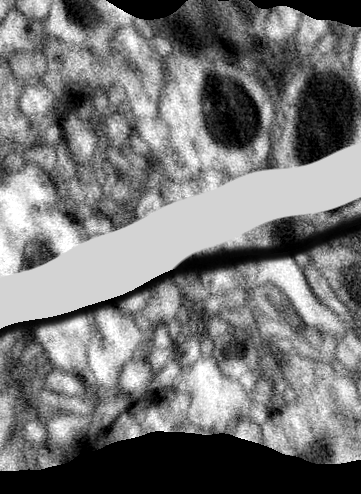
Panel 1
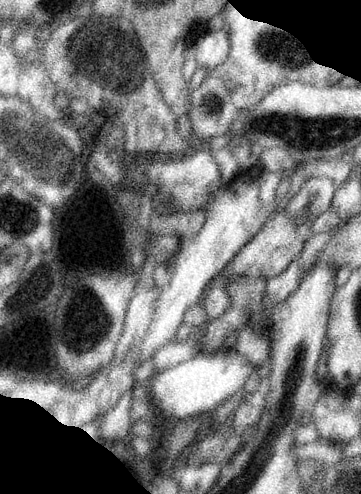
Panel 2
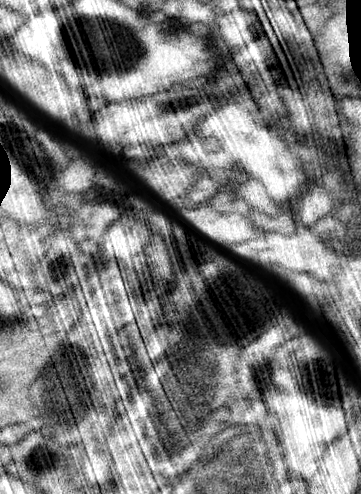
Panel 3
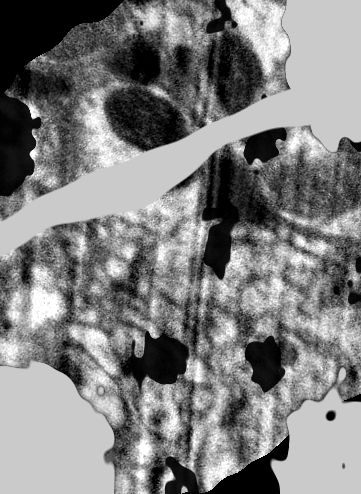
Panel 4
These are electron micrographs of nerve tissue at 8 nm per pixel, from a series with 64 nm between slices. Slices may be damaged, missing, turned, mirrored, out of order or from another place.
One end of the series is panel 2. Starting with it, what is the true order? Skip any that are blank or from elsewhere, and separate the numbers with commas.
2, 3, 4, 1

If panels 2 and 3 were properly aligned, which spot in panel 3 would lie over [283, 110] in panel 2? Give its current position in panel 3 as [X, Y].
[31, 203]

